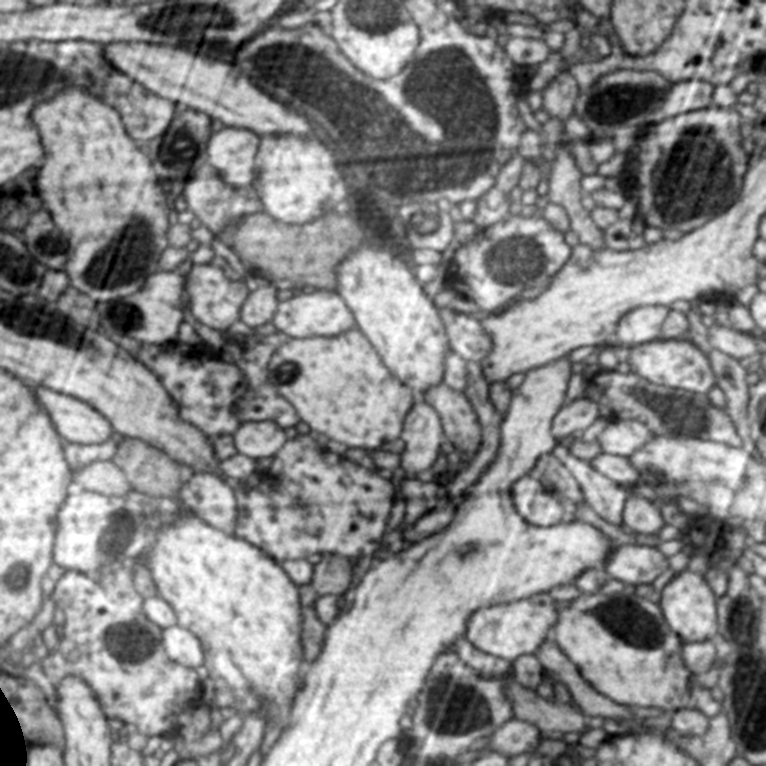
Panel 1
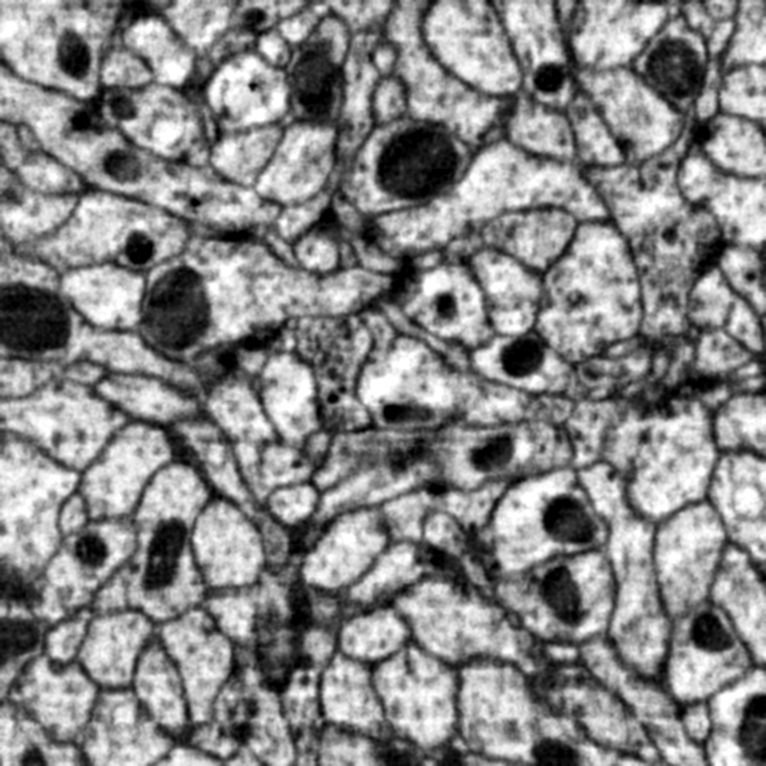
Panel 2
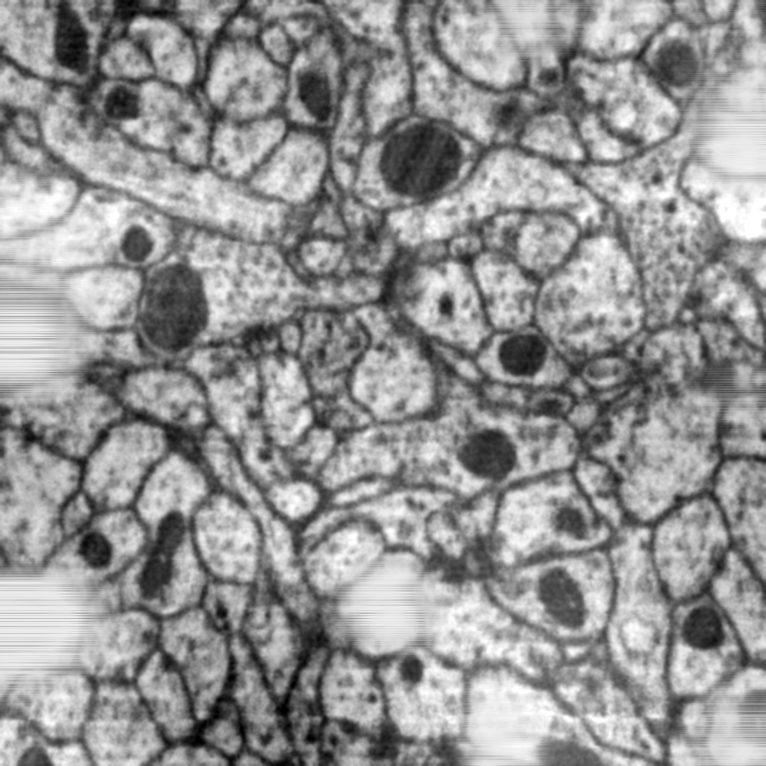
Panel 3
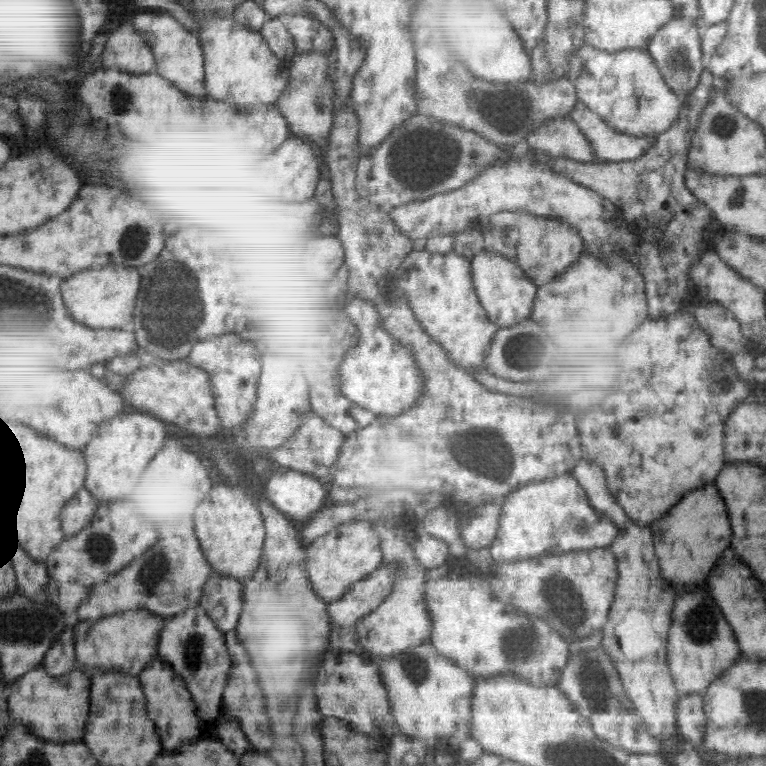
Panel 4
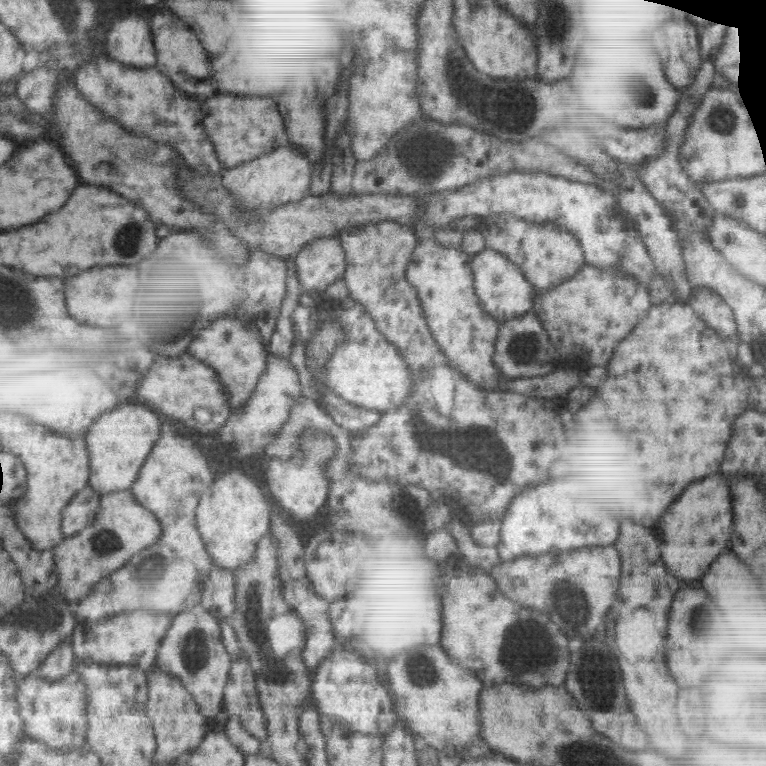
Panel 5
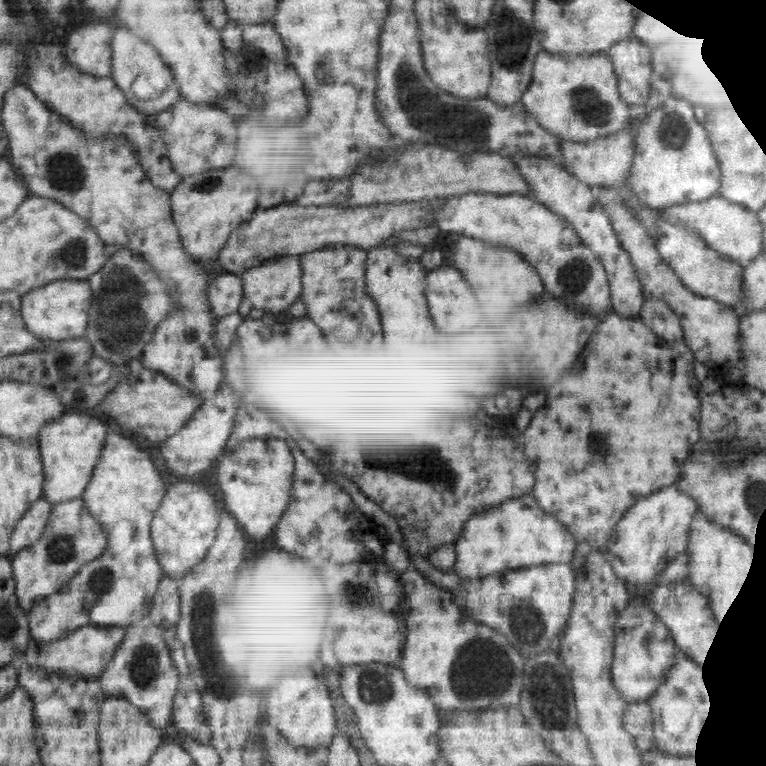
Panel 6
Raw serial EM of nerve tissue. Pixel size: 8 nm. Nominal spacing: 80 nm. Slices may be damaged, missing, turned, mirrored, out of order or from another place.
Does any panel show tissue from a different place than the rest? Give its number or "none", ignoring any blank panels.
1

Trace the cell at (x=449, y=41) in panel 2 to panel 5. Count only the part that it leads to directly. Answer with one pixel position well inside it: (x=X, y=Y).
(x=501, y=46)

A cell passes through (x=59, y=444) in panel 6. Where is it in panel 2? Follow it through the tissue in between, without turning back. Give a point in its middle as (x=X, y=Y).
(x=112, y=486)

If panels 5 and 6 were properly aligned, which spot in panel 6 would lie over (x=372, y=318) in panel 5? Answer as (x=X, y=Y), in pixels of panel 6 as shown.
(x=325, y=335)

